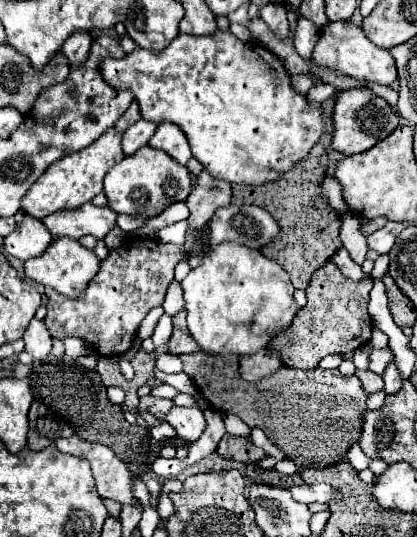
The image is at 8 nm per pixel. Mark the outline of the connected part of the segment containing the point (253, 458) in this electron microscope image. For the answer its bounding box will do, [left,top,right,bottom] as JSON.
[217,434,267,464]

